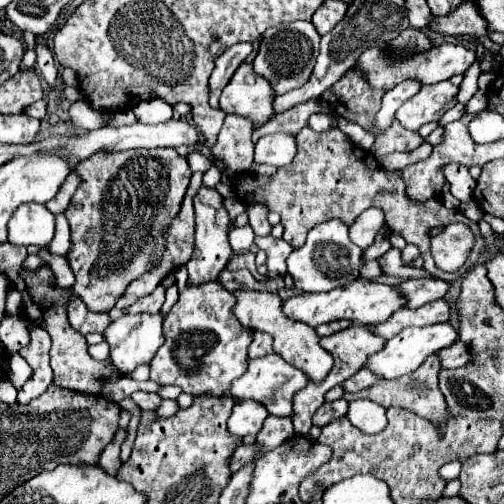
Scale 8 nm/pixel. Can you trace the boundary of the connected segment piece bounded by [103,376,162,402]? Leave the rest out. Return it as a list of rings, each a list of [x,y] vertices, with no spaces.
[[[123,376],[121,380],[107,384],[107,386],[103,388],[103,396],[111,398],[111,400],[115,400],[115,402],[121,402],[123,398],[131,396],[135,390],[157,392],[161,387],[162,385],[152,380],[137,381],[129,378],[129,376]]]

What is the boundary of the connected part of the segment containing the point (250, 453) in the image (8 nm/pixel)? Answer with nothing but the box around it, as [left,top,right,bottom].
[229,444,257,472]

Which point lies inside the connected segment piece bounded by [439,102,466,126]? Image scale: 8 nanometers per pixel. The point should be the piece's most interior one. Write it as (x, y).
(458, 110)

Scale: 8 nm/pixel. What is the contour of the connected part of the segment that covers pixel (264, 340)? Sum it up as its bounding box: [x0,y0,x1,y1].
[249,332,273,358]

